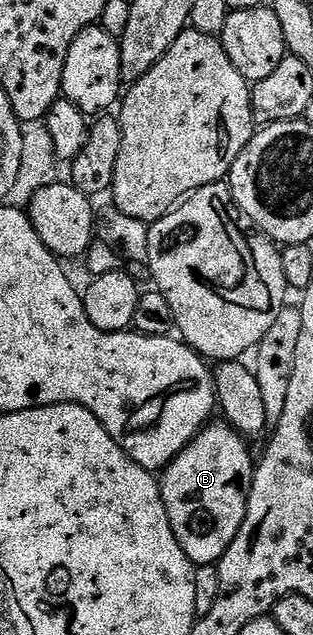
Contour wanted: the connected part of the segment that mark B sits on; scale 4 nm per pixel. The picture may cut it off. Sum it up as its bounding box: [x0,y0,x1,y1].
[159,423,253,565]

